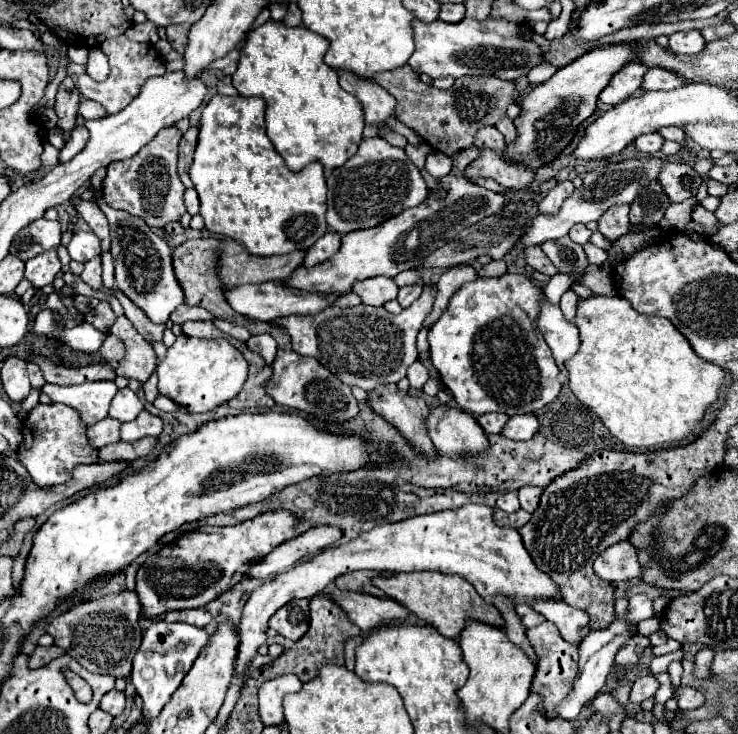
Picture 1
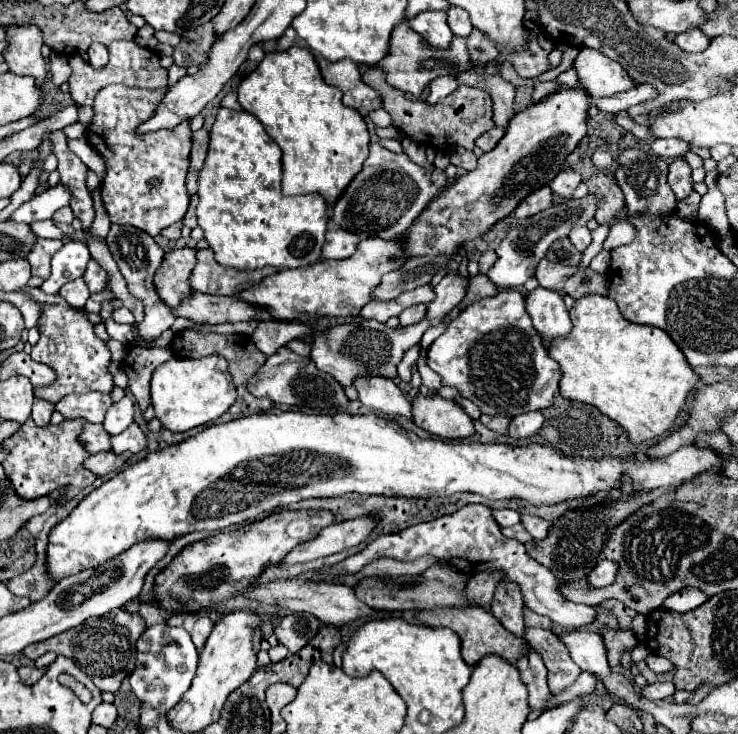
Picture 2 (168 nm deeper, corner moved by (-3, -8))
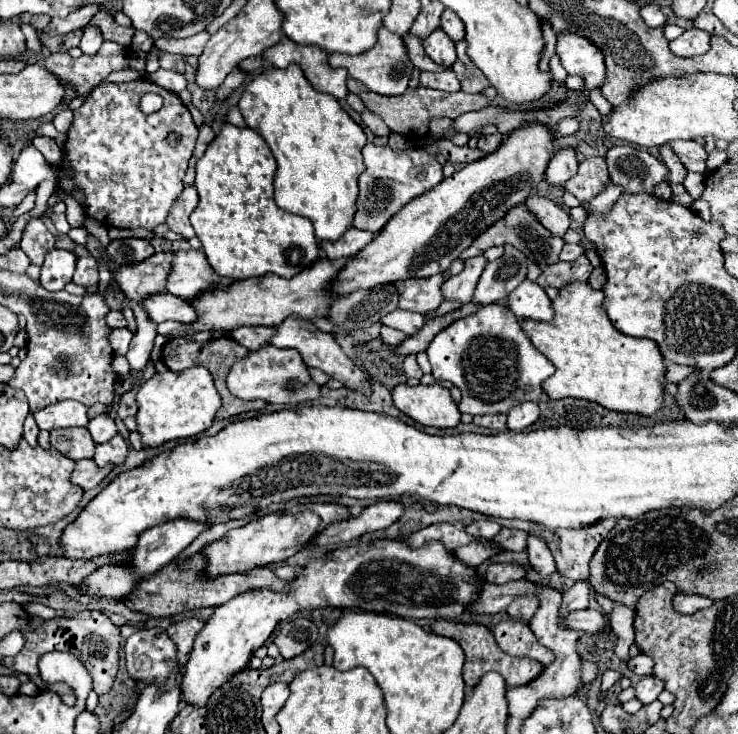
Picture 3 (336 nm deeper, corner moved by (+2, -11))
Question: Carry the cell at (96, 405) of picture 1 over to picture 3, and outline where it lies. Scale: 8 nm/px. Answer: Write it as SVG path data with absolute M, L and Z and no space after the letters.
M61 401L49 407L43 407L37 413L31 413L39 429L51 431L59 427L87 427L87 407L77 401Z

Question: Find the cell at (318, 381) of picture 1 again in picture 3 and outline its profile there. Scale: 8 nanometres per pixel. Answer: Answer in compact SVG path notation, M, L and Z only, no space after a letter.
M265 345L257 351L249 351L247 357L239 359L229 375L227 375L229 391L239 399L263 399L267 403L281 403L281 405L297 405L303 401L317 399L321 395L321 387L309 377L307 365L303 363L301 355L293 349L279 349L273 345Z

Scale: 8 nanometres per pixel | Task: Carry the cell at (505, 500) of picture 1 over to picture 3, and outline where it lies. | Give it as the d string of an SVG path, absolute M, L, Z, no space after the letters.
M483 519L483 521L473 521L465 531L473 537L481 537L481 539L493 539L499 533L501 525L495 523L493 519Z

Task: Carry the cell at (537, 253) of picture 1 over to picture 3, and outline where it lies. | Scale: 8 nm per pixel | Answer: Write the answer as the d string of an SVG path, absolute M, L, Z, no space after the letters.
M583 253L581 259L577 259L577 261L559 261L559 263L555 263L555 265L547 265L547 267L543 269L543 273L539 275L537 283L539 283L541 287L561 289L561 287L565 287L569 281L587 283L591 271L593 271L593 267L591 267L589 259L587 259L585 253Z

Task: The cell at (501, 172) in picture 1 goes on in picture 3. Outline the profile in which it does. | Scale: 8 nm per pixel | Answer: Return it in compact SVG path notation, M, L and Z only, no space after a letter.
M541 195L529 197L527 205L537 215L539 223L545 225L545 229L549 229L557 237L563 237L565 235L565 231L571 225L571 217L559 205L555 205L551 199L541 197Z

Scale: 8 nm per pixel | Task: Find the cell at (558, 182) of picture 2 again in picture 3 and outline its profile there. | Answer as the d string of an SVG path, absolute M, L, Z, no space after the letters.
M567 147L567 149L559 149L549 165L547 165L547 171L545 171L545 179L551 183L551 185L565 185L567 179L571 179L575 173L577 173L577 149L573 147Z

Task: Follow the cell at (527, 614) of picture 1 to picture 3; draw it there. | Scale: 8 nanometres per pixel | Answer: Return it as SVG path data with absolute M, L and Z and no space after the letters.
M523 595L521 599L515 599L509 607L507 607L507 613L515 619L523 619L523 621L531 621L531 617L535 615L539 607L539 601L535 595Z

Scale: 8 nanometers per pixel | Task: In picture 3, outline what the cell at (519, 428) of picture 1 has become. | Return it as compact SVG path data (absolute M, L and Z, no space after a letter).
M531 401L519 403L519 405L515 405L509 411L509 415L507 415L507 427L511 431L523 431L523 429L531 427L537 421L537 417L539 417L537 403L531 403Z

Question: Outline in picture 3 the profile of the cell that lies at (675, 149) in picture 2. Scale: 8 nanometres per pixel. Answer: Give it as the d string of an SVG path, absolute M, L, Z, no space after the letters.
M673 141L671 147L689 171L695 171L695 173L707 171L707 165L705 165L707 163L707 151L703 149L701 143L697 143L697 141Z

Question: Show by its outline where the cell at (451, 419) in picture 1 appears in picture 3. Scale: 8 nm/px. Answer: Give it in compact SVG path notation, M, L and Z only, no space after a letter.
M399 383L391 391L393 403L399 411L413 417L425 427L455 427L461 421L461 413L453 403L449 389L435 385L407 385Z

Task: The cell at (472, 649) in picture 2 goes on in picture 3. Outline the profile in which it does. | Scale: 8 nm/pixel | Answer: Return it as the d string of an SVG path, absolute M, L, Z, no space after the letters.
M441 619L441 621L435 621L431 629L433 629L433 633L437 633L437 635L455 639L455 641L463 647L463 651L465 651L465 655L467 655L467 663L465 663L465 667L463 667L463 677L465 677L465 685L471 687L471 689L473 689L473 687L481 681L481 677L483 677L485 673L489 673L489 671L501 673L503 679L505 679L507 689L513 689L513 687L517 687L517 685L521 685L521 683L529 683L529 679L537 679L537 675L543 671L541 663L537 663L537 661L533 661L533 659L519 659L519 657L511 657L511 655L503 653L503 651L497 647L491 631L489 631L487 627L483 627L483 625L475 625L475 623L467 625L467 623L457 623L457 621L445 621L445 619Z

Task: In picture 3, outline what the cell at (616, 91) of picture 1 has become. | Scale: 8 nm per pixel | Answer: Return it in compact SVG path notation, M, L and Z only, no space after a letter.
M563 31L557 35L557 47L555 47L563 69L569 75L581 75L585 79L585 91L591 91L593 87L601 87L605 81L605 63L601 51L589 43L589 39Z

